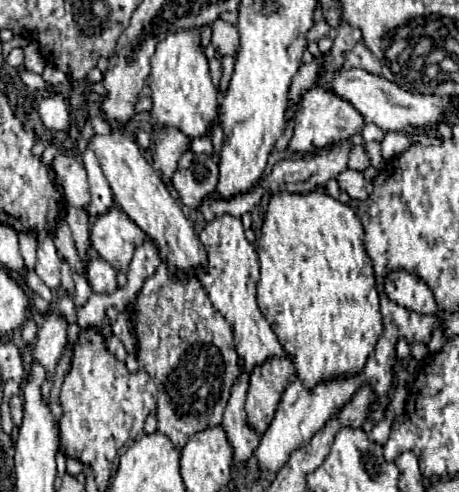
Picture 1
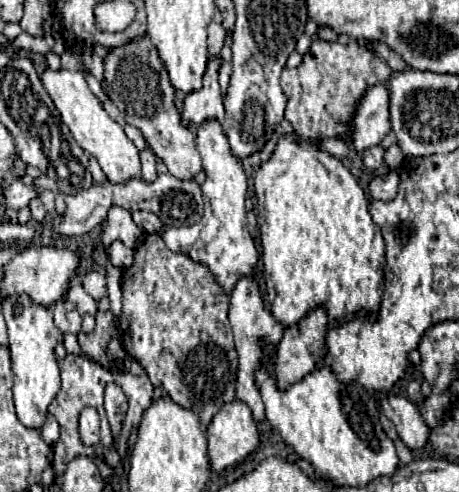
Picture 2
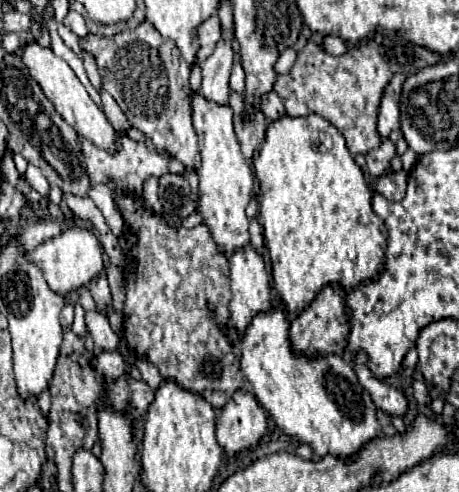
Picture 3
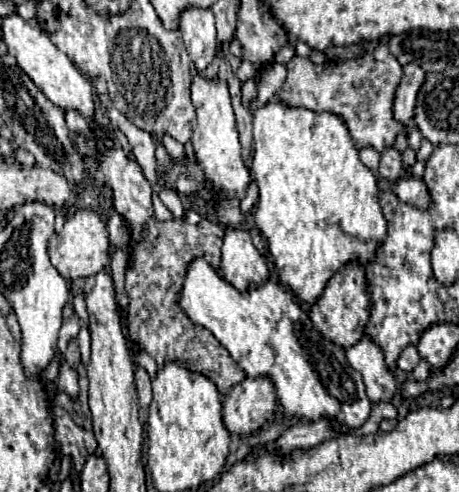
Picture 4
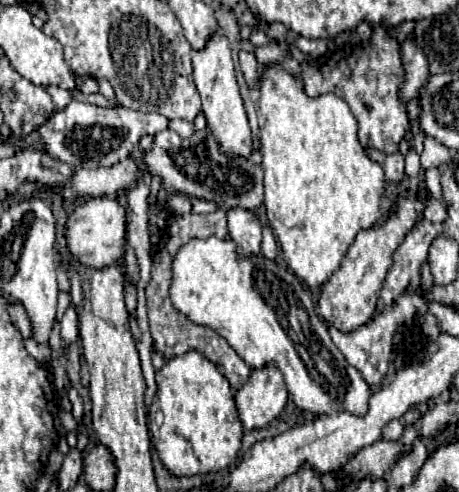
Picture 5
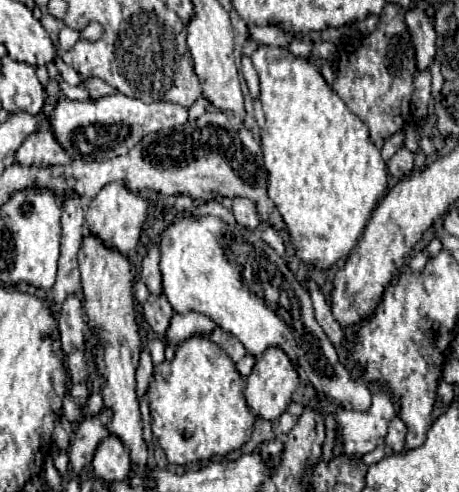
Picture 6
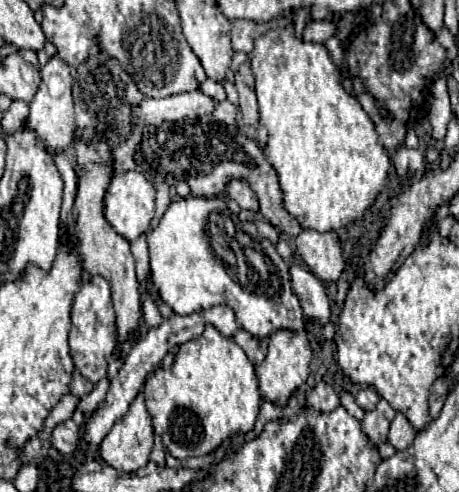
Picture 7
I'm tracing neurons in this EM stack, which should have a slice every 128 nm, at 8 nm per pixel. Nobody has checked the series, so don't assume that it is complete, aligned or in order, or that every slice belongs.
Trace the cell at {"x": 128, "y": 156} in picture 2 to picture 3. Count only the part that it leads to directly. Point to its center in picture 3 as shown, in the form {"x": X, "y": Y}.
{"x": 72, "y": 102}

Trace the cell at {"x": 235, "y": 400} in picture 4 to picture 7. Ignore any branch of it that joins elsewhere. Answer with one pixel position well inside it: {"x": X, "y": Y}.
{"x": 286, "y": 368}

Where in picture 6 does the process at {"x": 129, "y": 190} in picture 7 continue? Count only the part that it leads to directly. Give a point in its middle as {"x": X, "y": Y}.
{"x": 116, "y": 216}

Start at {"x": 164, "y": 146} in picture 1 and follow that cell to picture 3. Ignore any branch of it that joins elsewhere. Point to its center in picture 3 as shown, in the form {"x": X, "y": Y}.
{"x": 216, "y": 69}

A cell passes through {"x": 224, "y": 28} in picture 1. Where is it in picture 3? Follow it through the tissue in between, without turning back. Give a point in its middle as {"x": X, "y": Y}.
{"x": 211, "y": 33}

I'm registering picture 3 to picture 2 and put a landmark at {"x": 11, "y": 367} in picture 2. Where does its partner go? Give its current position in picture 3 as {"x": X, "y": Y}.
{"x": 11, "y": 367}

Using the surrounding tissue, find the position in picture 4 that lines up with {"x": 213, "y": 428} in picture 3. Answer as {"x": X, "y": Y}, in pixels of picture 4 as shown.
{"x": 211, "y": 428}

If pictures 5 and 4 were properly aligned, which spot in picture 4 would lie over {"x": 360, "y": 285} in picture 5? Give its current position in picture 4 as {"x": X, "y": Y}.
{"x": 363, "y": 292}

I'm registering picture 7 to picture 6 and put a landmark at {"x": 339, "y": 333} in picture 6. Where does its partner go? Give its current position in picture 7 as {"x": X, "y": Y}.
{"x": 339, "y": 333}

